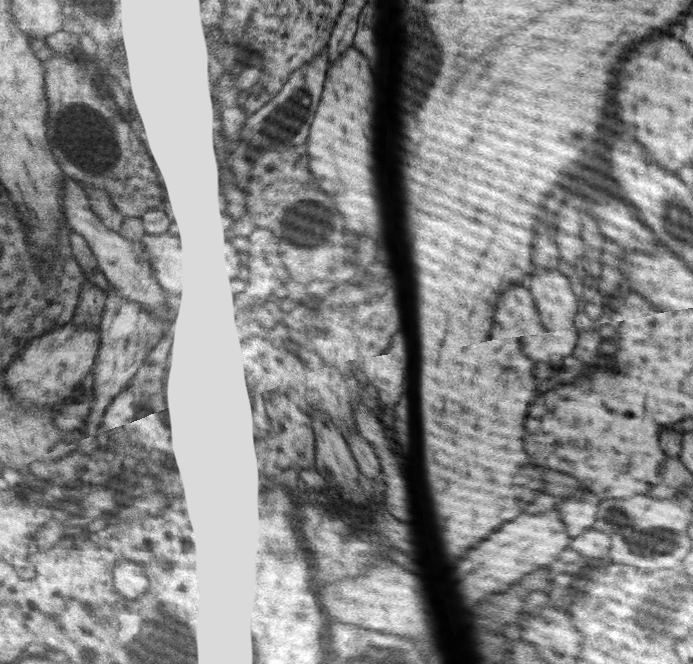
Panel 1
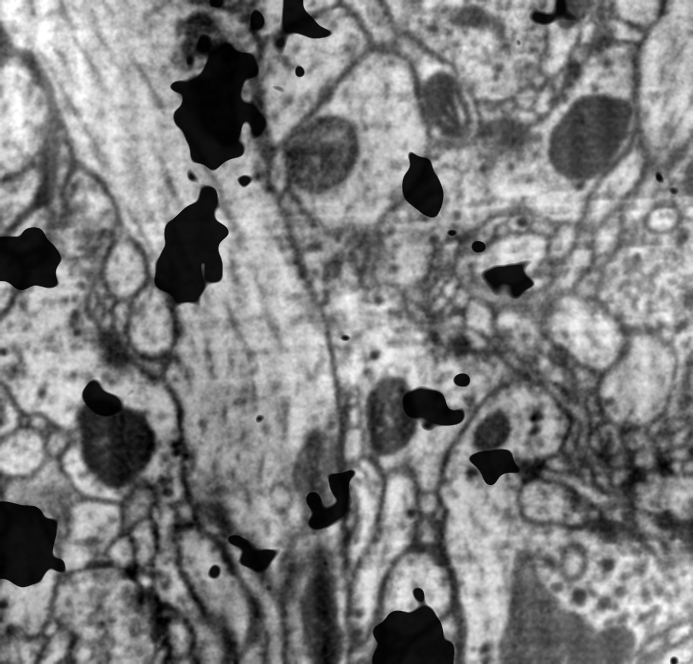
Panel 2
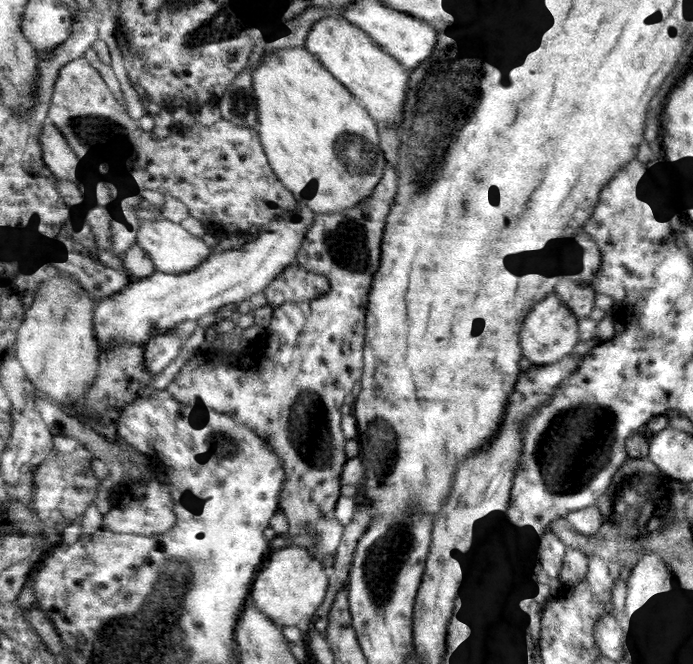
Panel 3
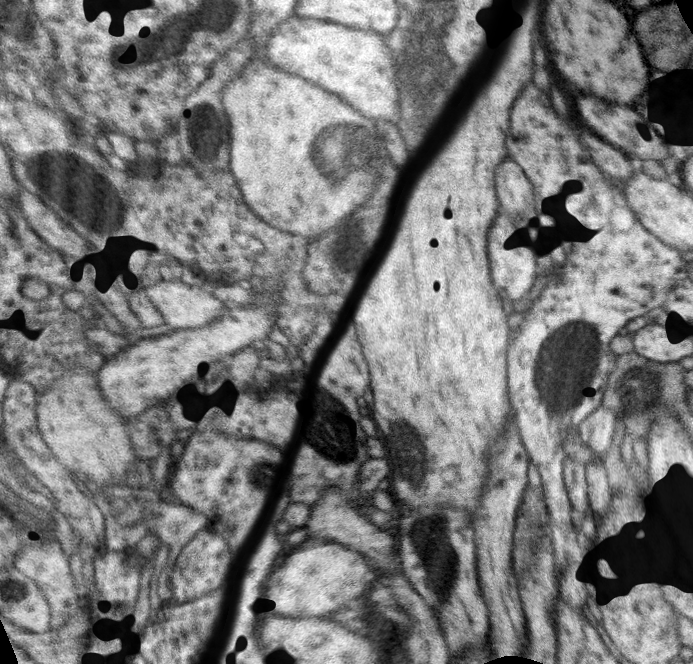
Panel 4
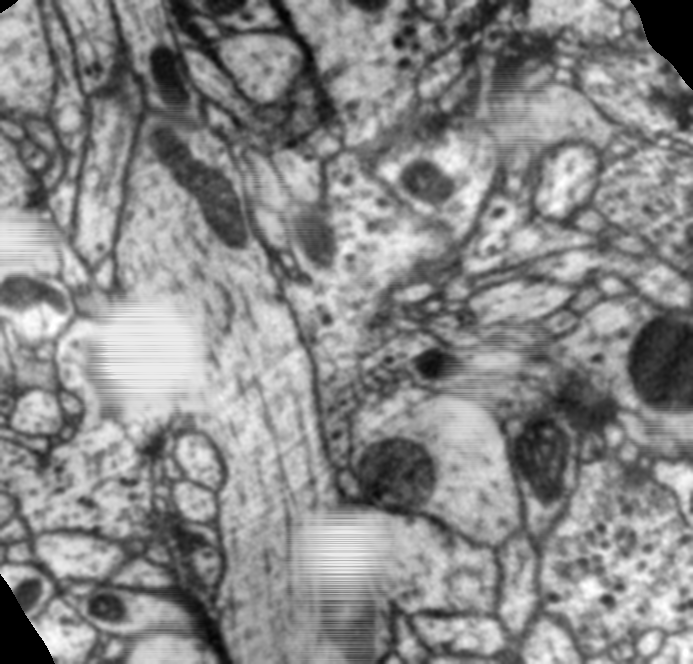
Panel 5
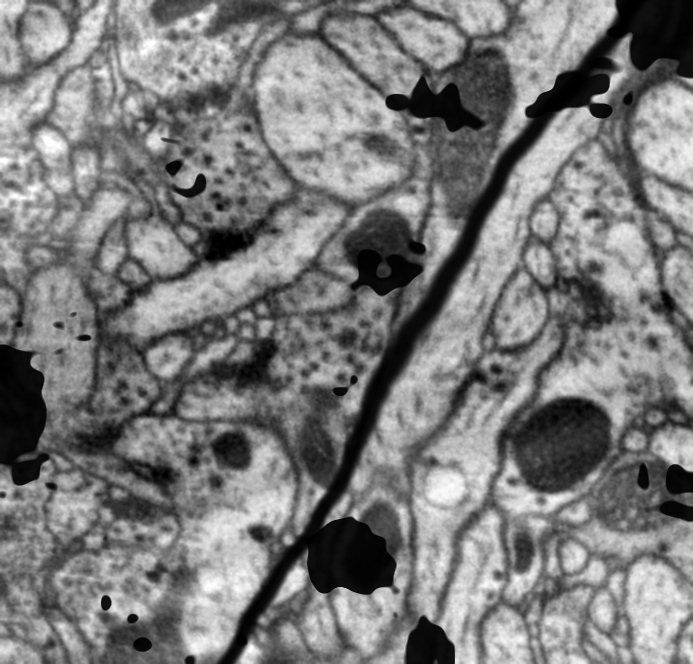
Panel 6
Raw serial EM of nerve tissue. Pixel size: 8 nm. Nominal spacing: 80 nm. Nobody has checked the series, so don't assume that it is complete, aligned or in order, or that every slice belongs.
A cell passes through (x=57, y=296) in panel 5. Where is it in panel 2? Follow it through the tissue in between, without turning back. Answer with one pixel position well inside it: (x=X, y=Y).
(x=91, y=525)

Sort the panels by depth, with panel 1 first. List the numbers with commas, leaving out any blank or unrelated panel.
1, 5, 2, 4, 3, 6

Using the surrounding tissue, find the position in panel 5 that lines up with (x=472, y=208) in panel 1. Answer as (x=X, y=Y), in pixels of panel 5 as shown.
(x=271, y=520)

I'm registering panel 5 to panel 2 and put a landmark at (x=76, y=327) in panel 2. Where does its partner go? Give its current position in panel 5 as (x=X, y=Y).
(x=133, y=486)

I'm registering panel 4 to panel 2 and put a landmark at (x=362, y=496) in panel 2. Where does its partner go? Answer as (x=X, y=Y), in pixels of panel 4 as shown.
(x=371, y=488)

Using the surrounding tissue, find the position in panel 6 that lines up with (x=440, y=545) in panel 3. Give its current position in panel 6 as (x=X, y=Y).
(x=423, y=542)

